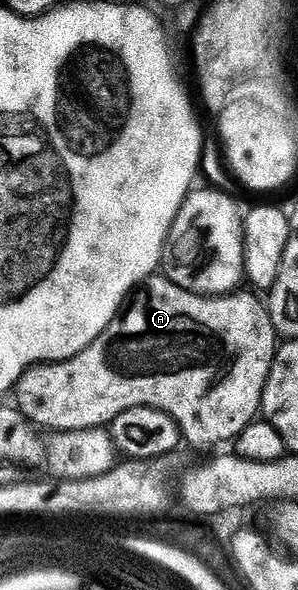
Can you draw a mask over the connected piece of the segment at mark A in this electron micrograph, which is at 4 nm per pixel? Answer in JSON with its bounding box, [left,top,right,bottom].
[16,277,280,447]

